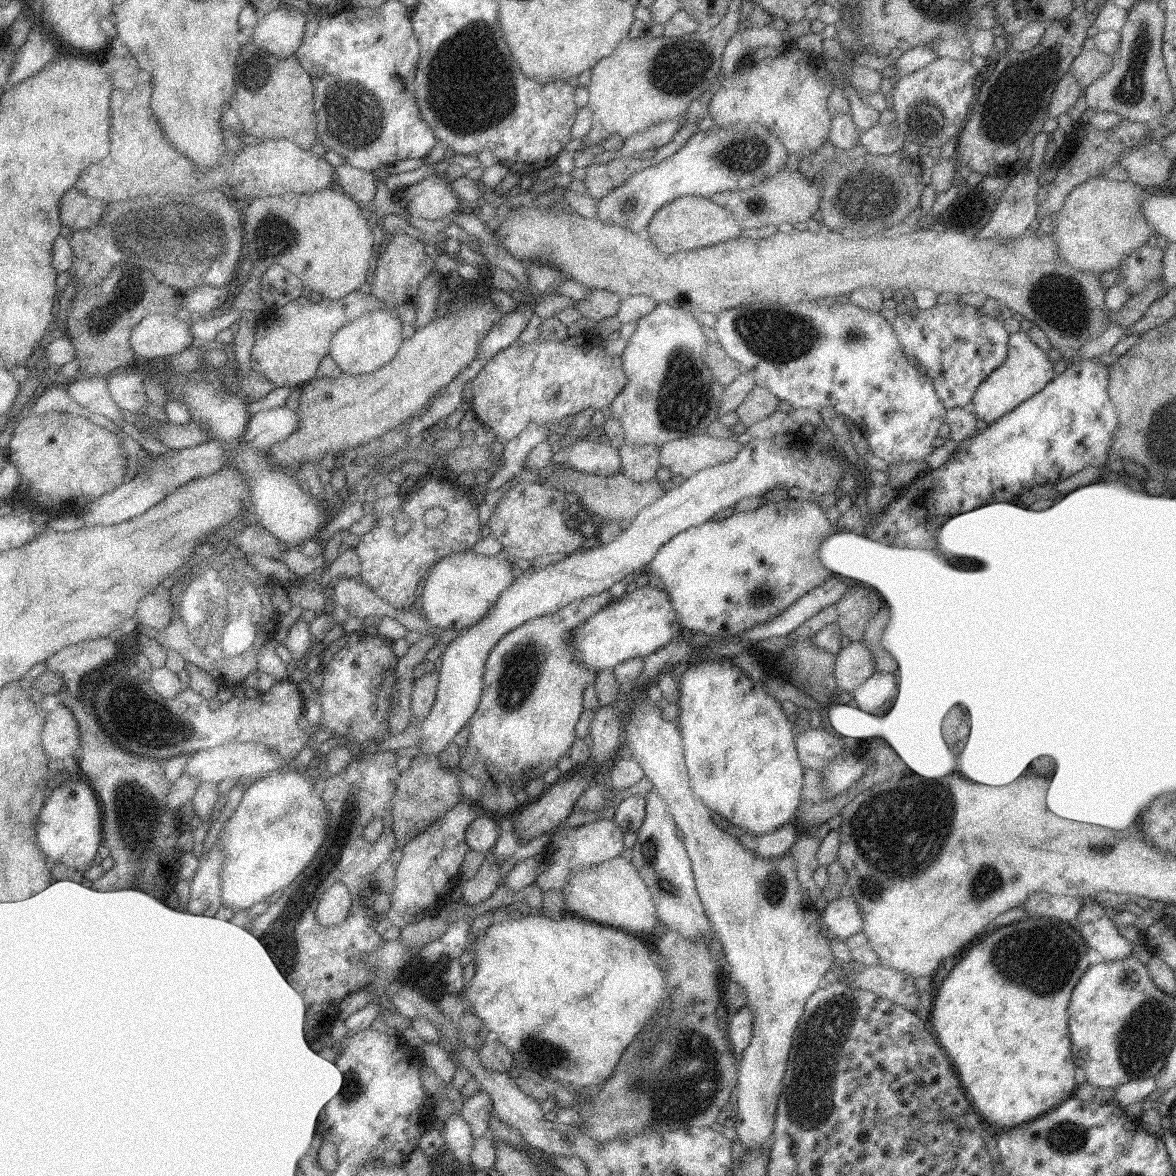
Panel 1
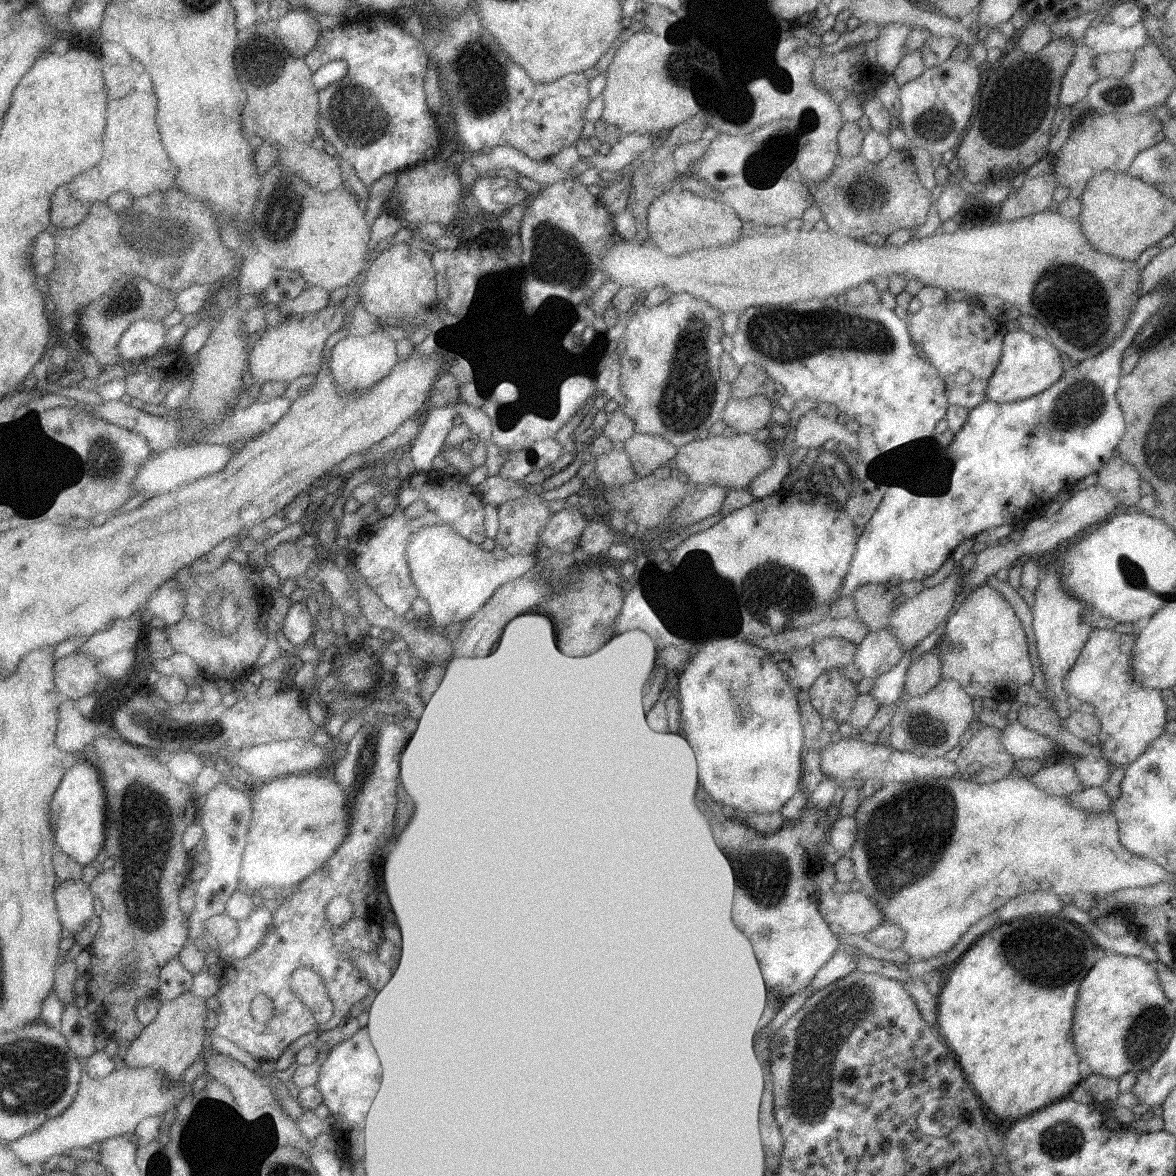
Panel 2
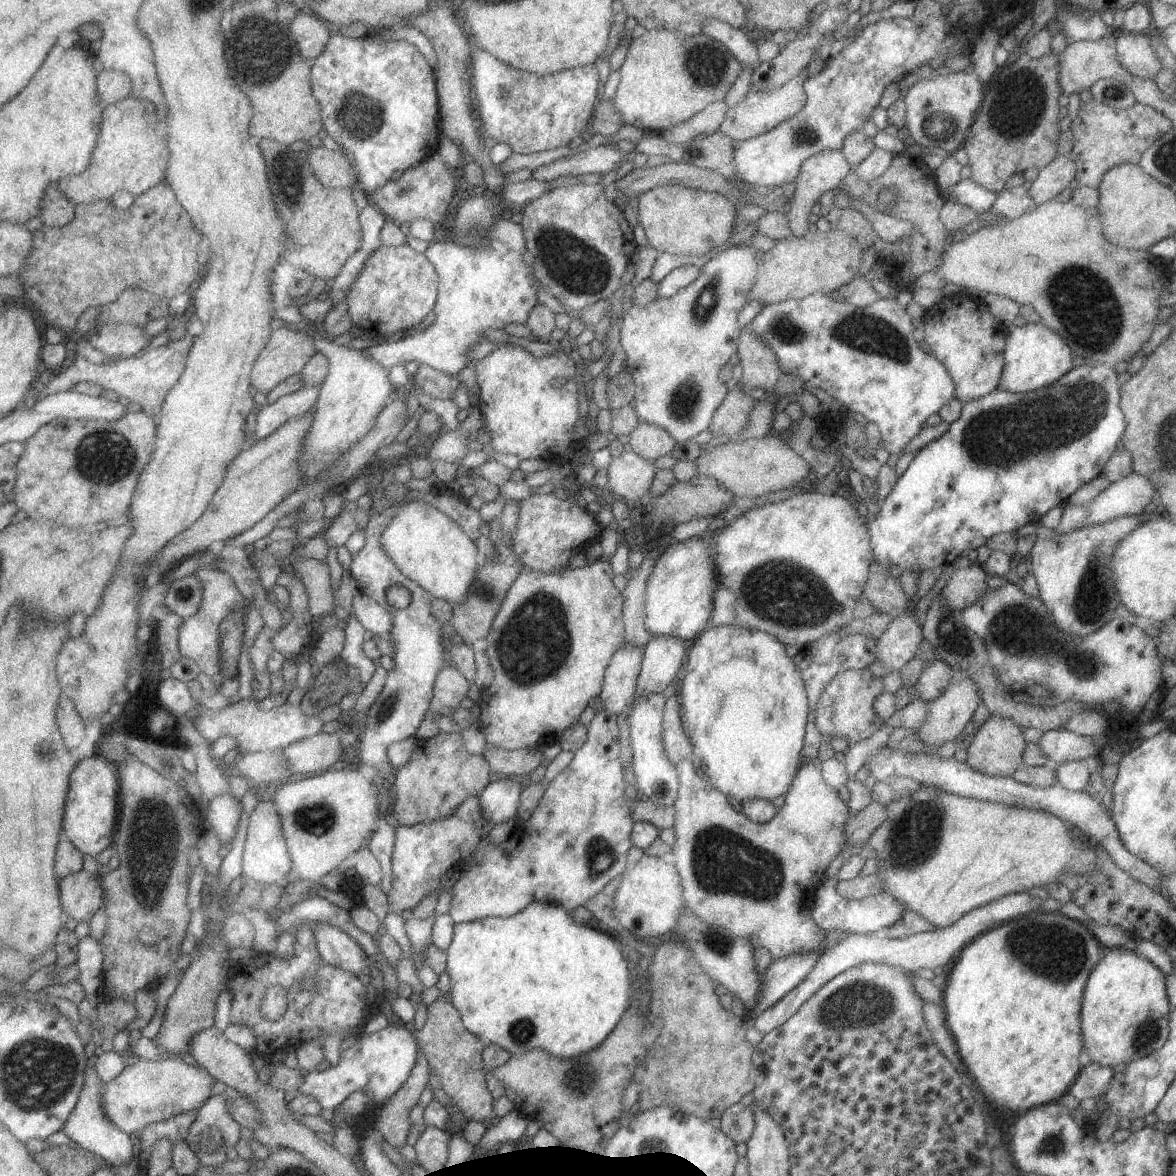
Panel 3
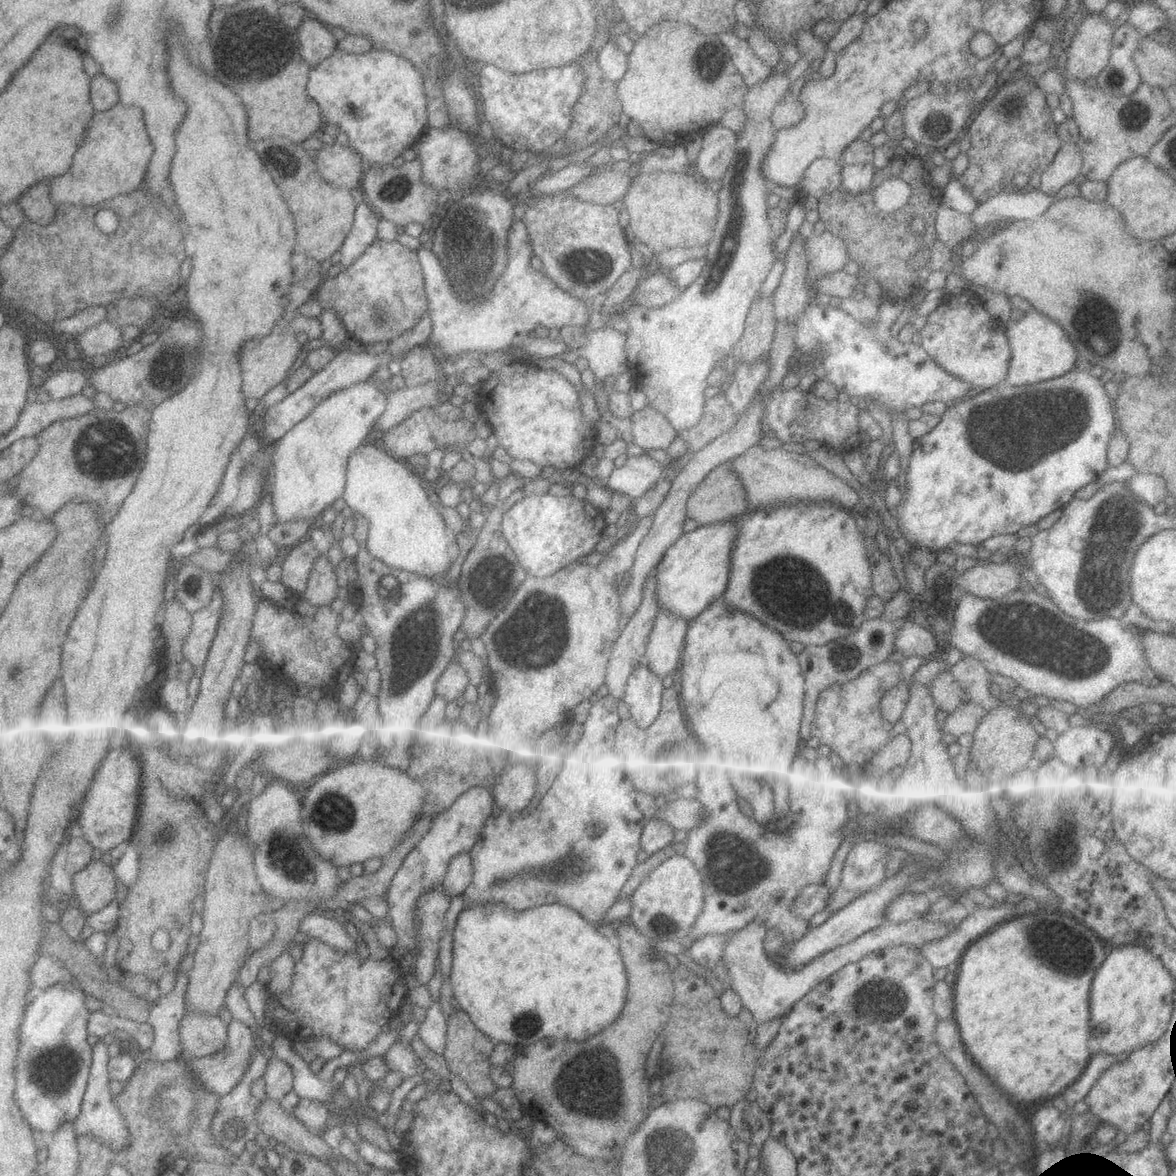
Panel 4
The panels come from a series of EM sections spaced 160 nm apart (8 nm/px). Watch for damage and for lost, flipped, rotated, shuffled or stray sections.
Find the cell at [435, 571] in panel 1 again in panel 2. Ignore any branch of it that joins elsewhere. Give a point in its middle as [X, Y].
[455, 577]

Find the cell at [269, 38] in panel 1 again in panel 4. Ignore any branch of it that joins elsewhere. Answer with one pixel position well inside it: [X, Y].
[317, 43]

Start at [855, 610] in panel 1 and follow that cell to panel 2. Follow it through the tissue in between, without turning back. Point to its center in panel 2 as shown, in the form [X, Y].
[874, 605]

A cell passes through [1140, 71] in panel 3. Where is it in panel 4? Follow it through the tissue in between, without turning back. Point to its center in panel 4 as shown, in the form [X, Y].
[1160, 66]

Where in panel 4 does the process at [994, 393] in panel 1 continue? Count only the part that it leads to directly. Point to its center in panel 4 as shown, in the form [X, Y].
[1042, 351]

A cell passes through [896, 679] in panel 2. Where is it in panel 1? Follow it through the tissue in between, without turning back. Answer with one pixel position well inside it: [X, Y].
[870, 696]

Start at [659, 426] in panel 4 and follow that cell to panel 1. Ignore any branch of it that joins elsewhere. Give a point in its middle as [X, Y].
[638, 462]

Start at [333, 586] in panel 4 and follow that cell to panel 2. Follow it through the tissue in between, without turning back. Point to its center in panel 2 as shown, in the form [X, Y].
[289, 560]

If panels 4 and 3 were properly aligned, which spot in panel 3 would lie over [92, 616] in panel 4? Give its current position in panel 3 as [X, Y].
[96, 616]

